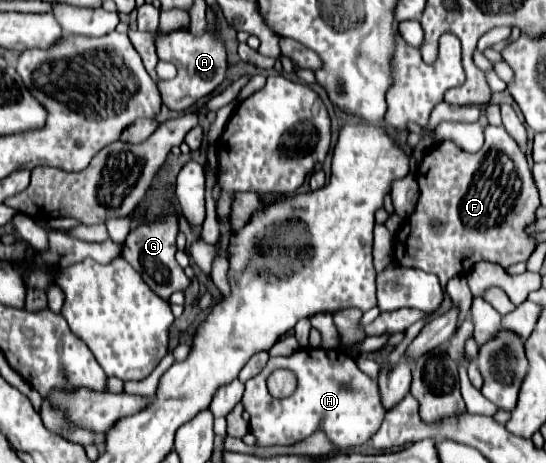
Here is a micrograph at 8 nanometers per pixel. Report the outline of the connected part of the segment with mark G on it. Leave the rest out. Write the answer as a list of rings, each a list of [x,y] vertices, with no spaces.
[[[170,217],[160,223],[140,225],[138,229],[130,231],[130,235],[126,239],[126,249],[124,249],[124,259],[136,269],[136,273],[140,273],[140,277],[146,281],[146,285],[156,295],[160,295],[164,301],[168,301],[170,293],[184,291],[190,285],[190,279],[184,275],[184,269],[174,259],[176,235],[178,235],[176,217]]]

